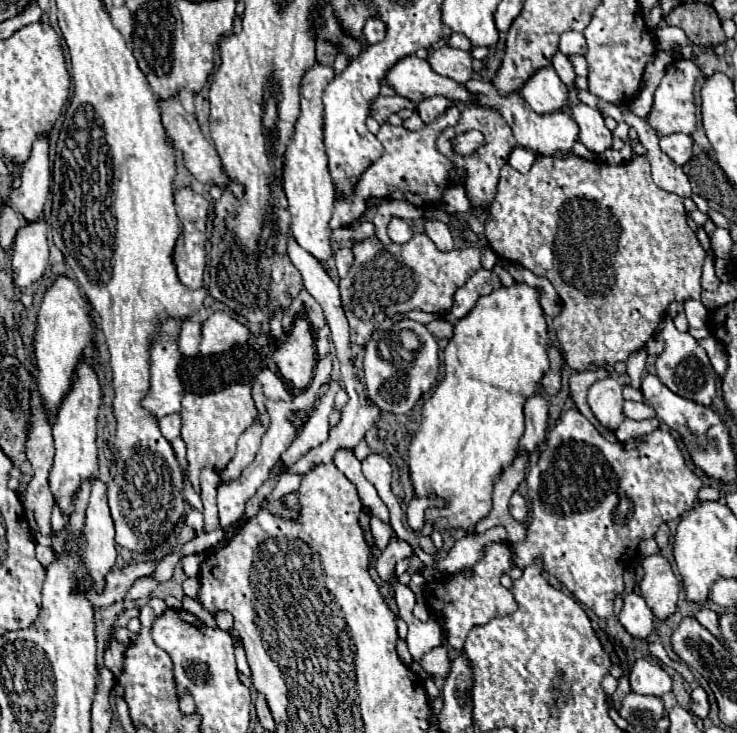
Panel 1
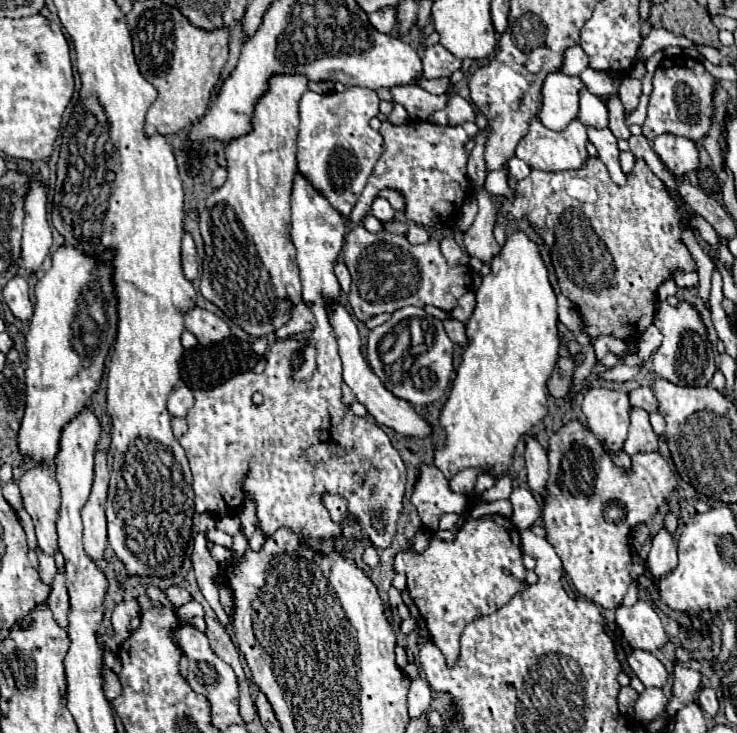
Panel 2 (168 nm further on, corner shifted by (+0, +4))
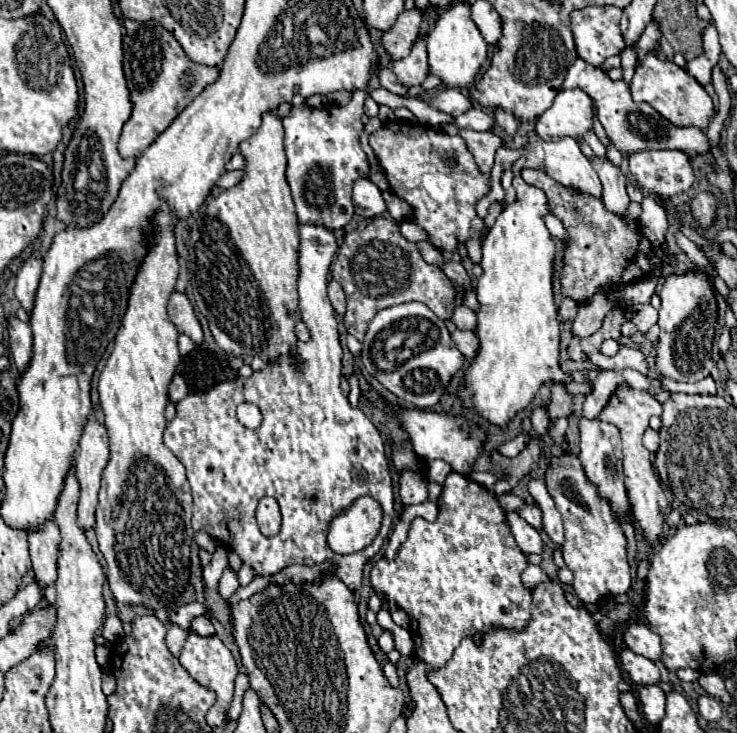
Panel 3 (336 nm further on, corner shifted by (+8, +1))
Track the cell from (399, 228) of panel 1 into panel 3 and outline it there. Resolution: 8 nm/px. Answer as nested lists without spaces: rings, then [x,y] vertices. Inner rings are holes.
[[[357,179],[353,185],[353,207],[355,213],[361,217],[379,217],[385,215],[385,201],[381,197],[381,191],[375,183],[369,179]]]

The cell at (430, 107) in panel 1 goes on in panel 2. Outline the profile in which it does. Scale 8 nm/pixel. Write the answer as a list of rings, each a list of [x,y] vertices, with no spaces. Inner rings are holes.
[[[455,94],[455,98],[451,98],[451,102],[447,102],[447,106],[443,110],[439,110],[439,114],[431,114],[431,118],[429,118],[429,122],[443,124],[443,126],[461,124],[465,120],[475,120],[475,110],[459,94]]]

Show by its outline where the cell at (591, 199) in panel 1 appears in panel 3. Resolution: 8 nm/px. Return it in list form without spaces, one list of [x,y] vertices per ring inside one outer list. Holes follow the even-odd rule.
[[[523,169],[521,177],[529,185],[535,185],[547,193],[553,215],[561,219],[561,223],[565,225],[571,237],[571,243],[565,249],[565,267],[561,277],[563,293],[569,299],[577,303],[585,303],[605,285],[631,283],[651,271],[651,263],[647,259],[647,253],[651,251],[651,243],[639,231],[639,215],[641,215],[639,203],[631,203],[627,215],[621,217],[607,211],[601,199],[563,187],[541,169]]]

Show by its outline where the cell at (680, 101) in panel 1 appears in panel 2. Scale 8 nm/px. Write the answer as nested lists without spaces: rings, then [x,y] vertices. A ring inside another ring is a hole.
[[[685,54],[663,58],[653,76],[653,92],[649,96],[643,136],[655,140],[661,134],[677,134],[695,142],[707,136],[709,118],[713,112],[711,106],[713,88],[715,88],[715,80],[699,60]]]

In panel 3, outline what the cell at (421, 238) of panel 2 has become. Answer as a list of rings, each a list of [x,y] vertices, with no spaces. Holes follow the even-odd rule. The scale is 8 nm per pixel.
[[[419,241],[419,243],[417,243],[417,249],[421,251],[421,257],[423,257],[427,263],[431,263],[431,265],[437,265],[437,267],[443,267],[443,263],[445,263],[445,257],[443,257],[443,255],[441,255],[441,251],[439,251],[439,249],[435,249],[431,243]]]

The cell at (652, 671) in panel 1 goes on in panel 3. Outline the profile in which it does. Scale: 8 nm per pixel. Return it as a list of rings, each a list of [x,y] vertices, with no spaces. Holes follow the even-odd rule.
[[[623,649],[621,655],[621,665],[637,685],[649,685],[649,683],[659,683],[659,669],[653,661],[649,661],[643,655],[633,653],[631,649]]]

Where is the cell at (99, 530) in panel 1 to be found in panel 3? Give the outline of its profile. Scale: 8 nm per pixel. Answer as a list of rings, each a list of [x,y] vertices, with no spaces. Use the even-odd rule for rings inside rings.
[[[89,419],[79,441],[79,449],[75,453],[75,477],[81,485],[77,521],[79,521],[79,527],[83,529],[89,529],[95,525],[101,473],[107,467],[109,459],[111,457],[109,457],[107,429],[95,419]]]

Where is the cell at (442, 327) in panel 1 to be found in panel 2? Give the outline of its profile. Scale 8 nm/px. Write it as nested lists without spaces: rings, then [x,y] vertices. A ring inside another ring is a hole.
[[[447,318],[447,320],[443,320],[443,326],[445,326],[447,336],[451,338],[451,342],[461,344],[461,346],[467,342],[467,336],[465,336],[465,324],[463,324],[463,322],[453,320],[453,318]]]

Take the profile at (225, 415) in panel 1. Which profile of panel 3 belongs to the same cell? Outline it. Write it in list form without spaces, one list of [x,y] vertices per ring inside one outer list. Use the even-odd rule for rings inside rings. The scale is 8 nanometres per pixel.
[[[299,225],[299,235],[301,235],[301,245],[299,245],[299,273],[301,273],[301,275],[299,275],[299,307],[301,307],[303,321],[307,323],[307,327],[309,327],[309,331],[311,331],[311,341],[309,341],[309,343],[297,343],[297,357],[299,357],[299,359],[297,359],[297,365],[299,365],[299,367],[295,369],[295,363],[291,363],[289,359],[283,359],[283,361],[279,361],[279,363],[267,365],[267,367],[261,369],[261,371],[255,371],[255,373],[253,373],[251,377],[247,377],[247,379],[245,379],[245,377],[237,377],[237,379],[233,379],[233,381],[223,381],[223,383],[215,385],[215,387],[209,389],[207,393],[201,393],[201,395],[191,393],[191,395],[187,395],[183,401],[177,403],[177,417],[167,425],[167,429],[165,429],[165,433],[163,433],[163,443],[175,453],[175,457],[177,457],[177,459],[183,463],[183,467],[187,469],[187,479],[189,479],[191,493],[193,493],[193,529],[195,529],[195,531],[207,531],[213,539],[217,539],[219,543],[223,543],[223,547],[237,551],[239,557],[241,557],[241,561],[247,563],[247,565],[253,569],[255,575],[273,575],[273,573],[277,573],[277,571],[289,567],[289,565],[295,565],[295,563],[313,567],[313,565],[319,565],[319,563],[329,561],[329,563],[335,563],[337,569],[331,571],[331,573],[321,573],[321,577],[319,577],[317,581],[325,581],[325,579],[329,579],[329,577],[337,577],[337,579],[341,579],[351,591],[357,591],[357,589],[361,587],[361,581],[363,581],[363,565],[367,563],[369,555],[377,555],[377,551],[381,549],[381,545],[383,545],[385,539],[387,539],[387,533],[389,533],[389,527],[391,527],[391,519],[393,519],[393,513],[395,513],[395,509],[393,509],[393,483],[391,483],[389,463],[387,463],[387,459],[385,459],[385,447],[383,447],[383,441],[381,441],[379,431],[375,429],[375,425],[367,419],[367,415],[365,415],[361,409],[357,409],[357,407],[353,407],[353,405],[349,403],[349,399],[343,395],[343,391],[341,391],[341,387],[339,387],[339,385],[341,385],[341,379],[343,379],[343,373],[341,373],[341,345],[339,345],[339,333],[337,333],[335,311],[333,311],[333,307],[331,307],[331,303],[329,303],[329,297],[327,297],[327,273],[329,273],[329,265],[331,265],[331,261],[333,261],[333,255],[337,253],[337,239],[335,239],[335,235],[333,235],[329,229],[315,227],[315,225]],[[239,403],[253,403],[253,405],[257,405],[257,407],[261,409],[263,423],[261,423],[259,429],[255,429],[255,431],[245,429],[245,427],[237,421],[235,409],[237,409]],[[265,495],[273,497],[273,499],[279,503],[279,509],[281,509],[281,529],[279,529],[279,533],[277,533],[275,537],[265,537],[265,535],[261,535],[259,525],[257,525],[257,521],[255,521],[257,503],[259,503],[259,499],[265,497]],[[363,495],[373,497],[375,501],[379,501],[379,505],[381,505],[381,509],[383,509],[383,519],[381,519],[379,533],[377,533],[375,541],[373,541],[369,547],[365,547],[365,549],[361,549],[361,551],[357,551],[357,553],[353,553],[353,555],[337,555],[337,553],[331,551],[329,545],[327,545],[329,523],[331,523],[331,519],[335,519],[339,513],[343,513],[345,509],[349,509],[349,507],[353,505],[355,499],[359,499],[359,497],[363,497]]]

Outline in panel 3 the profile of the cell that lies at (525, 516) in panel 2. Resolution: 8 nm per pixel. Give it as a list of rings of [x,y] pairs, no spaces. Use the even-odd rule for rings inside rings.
[[[525,505],[523,509],[519,509],[519,515],[537,531],[543,529],[543,513],[539,513],[539,507],[537,505]]]

